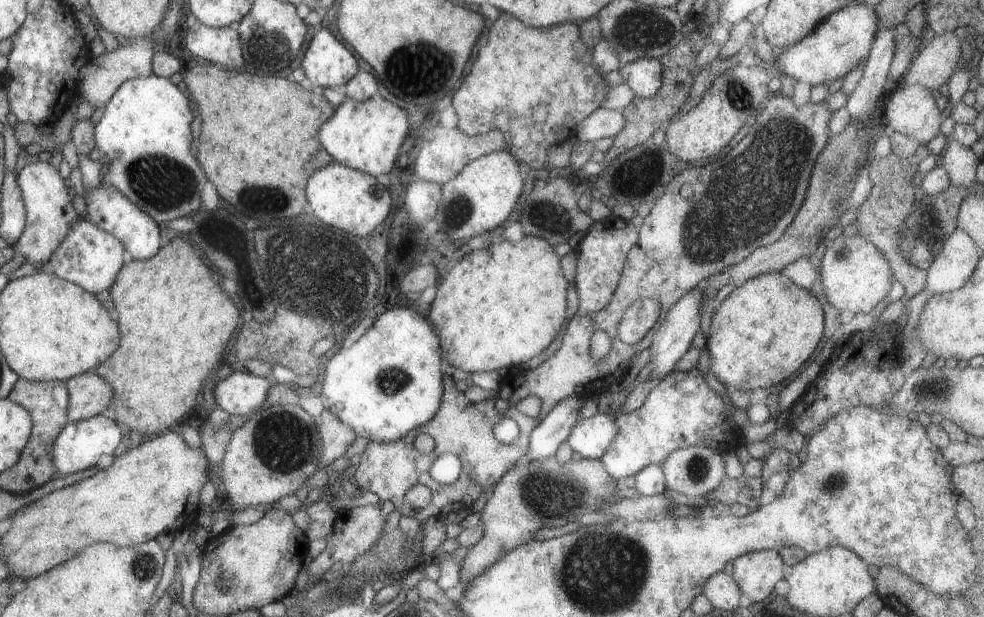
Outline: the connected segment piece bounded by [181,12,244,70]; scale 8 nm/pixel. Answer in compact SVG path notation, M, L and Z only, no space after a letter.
M187 12L181 28L185 32L183 44L193 56L227 69L237 70L243 64L239 34L235 29L229 28L229 25L211 28L201 24L193 14Z

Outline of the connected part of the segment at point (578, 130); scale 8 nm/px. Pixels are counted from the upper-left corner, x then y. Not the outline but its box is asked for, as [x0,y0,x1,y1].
[574,107,624,142]

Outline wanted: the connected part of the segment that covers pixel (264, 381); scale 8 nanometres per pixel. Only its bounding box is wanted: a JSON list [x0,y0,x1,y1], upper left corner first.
[212,370,271,417]

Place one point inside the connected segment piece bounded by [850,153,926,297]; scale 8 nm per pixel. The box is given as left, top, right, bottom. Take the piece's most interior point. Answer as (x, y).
(880, 219)

